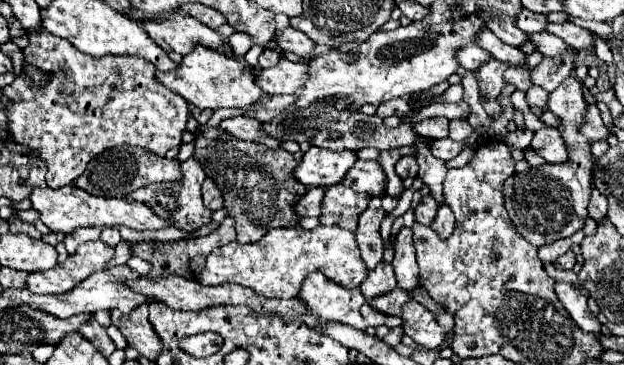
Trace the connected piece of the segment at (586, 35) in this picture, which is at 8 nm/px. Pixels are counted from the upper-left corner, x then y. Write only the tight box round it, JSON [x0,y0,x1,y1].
[547,23,595,51]

